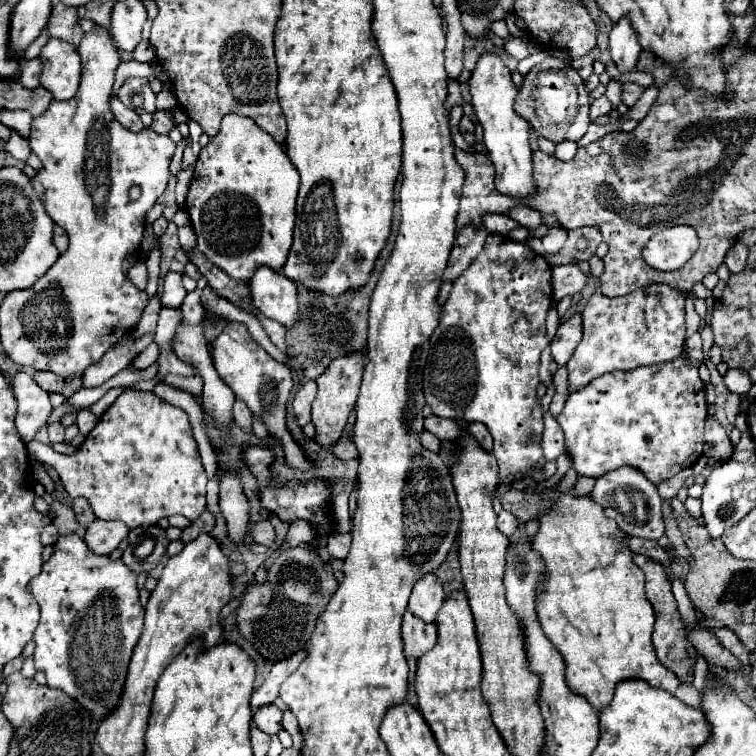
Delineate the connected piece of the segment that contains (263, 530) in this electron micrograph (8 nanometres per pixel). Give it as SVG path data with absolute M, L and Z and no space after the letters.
M261 520L261 522L253 524L249 528L249 534L251 534L251 538L257 544L263 544L267 548L275 548L275 544L277 544L277 534L275 534L275 530L273 530L273 526L271 526L269 520Z

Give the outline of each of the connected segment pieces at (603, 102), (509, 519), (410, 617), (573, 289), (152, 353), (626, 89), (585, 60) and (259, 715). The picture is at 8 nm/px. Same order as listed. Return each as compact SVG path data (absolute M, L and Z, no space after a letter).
M601 96L599 100L593 100L591 104L591 122L595 122L599 116L605 116L605 114L611 114L613 112L613 104Z
M501 510L501 512L499 512L499 518L497 518L497 528L499 528L507 538L511 538L511 536L515 534L515 530L519 528L519 520L517 520L511 512Z
M405 612L403 616L403 642L405 642L405 656L419 658L421 654L429 652L437 642L437 626L419 620L413 612Z
M555 266L553 268L553 296L561 300L565 296L577 296L587 284L587 276L577 266Z
M149 344L131 364L131 368L135 370L147 370L151 364L155 364L157 360L157 344Z
M627 82L627 84L623 86L623 92L621 92L621 102L623 102L625 106L629 106L629 108L631 108L631 106L639 100L641 92L643 92L643 88L641 88L641 86Z
M593 48L587 56L583 56L583 58L575 58L575 60L571 60L571 64L573 64L573 68L579 72L579 76L583 78L583 80L587 80L591 74L593 74L593 62L599 58L597 54L601 54L597 48Z
M269 704L269 706L259 708L259 712L253 714L253 722L265 734L273 736L273 734L279 734L279 730L281 730L281 716L283 716L283 712L275 704Z

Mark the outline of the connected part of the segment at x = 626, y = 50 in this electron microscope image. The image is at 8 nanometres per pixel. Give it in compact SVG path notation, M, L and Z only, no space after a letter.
M629 20L615 24L609 32L609 54L621 72L631 72L635 68L641 48Z

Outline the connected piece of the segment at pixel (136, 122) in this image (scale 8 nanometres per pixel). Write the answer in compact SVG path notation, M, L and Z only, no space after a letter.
M117 96L111 98L111 110L113 110L115 118L117 118L127 130L131 130L131 132L141 132L141 130L145 130L139 114L133 112L133 110L129 110L125 104L121 104Z

